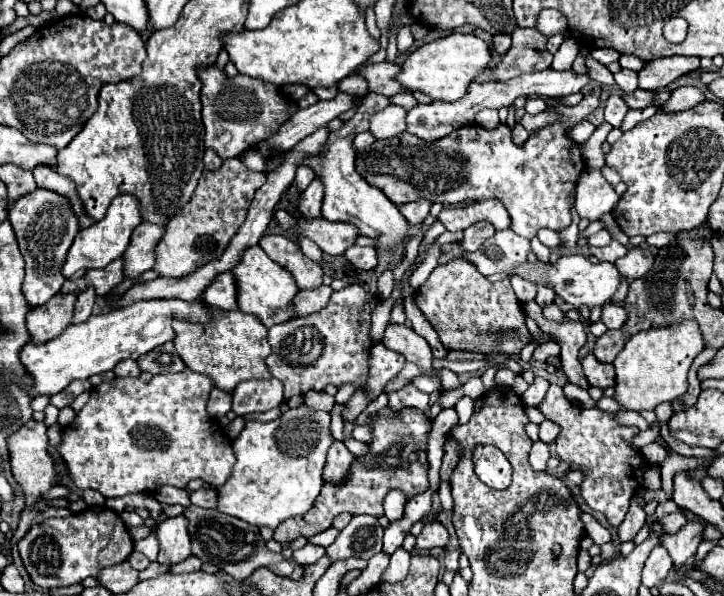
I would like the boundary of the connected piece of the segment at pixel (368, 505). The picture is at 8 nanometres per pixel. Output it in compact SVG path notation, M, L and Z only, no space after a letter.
M388 406L368 416L368 426L372 426L372 442L368 442L368 452L356 456L348 478L334 486L332 482L324 482L320 496L314 506L298 518L290 518L282 522L274 530L274 540L288 546L298 536L312 538L332 526L332 520L342 514L370 514L382 516L382 500L388 490L400 488L408 498L424 492L428 488L428 462L426 462L426 434L430 432L430 418L422 410L402 408L400 412L390 410Z

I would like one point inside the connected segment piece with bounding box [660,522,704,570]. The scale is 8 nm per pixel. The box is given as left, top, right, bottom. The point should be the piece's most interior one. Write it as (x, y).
(682, 546)

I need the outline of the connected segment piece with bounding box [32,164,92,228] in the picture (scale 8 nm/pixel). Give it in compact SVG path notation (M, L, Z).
M46 164L36 166L32 172L34 172L36 184L38 184L40 188L54 190L54 192L58 192L58 194L66 194L66 196L72 200L72 206L74 206L76 214L80 216L80 226L82 226L82 228L86 228L86 226L92 224L92 222L86 222L86 216L82 214L82 206L78 206L78 198L74 198L74 184L70 182L70 178L64 178L64 176L58 174L52 166L46 166Z

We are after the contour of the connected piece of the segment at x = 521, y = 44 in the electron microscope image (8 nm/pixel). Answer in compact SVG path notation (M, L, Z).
M516 28L512 34L512 46L502 56L500 64L492 68L498 82L518 78L522 74L534 74L550 68L552 54L546 50L546 36L536 28Z

